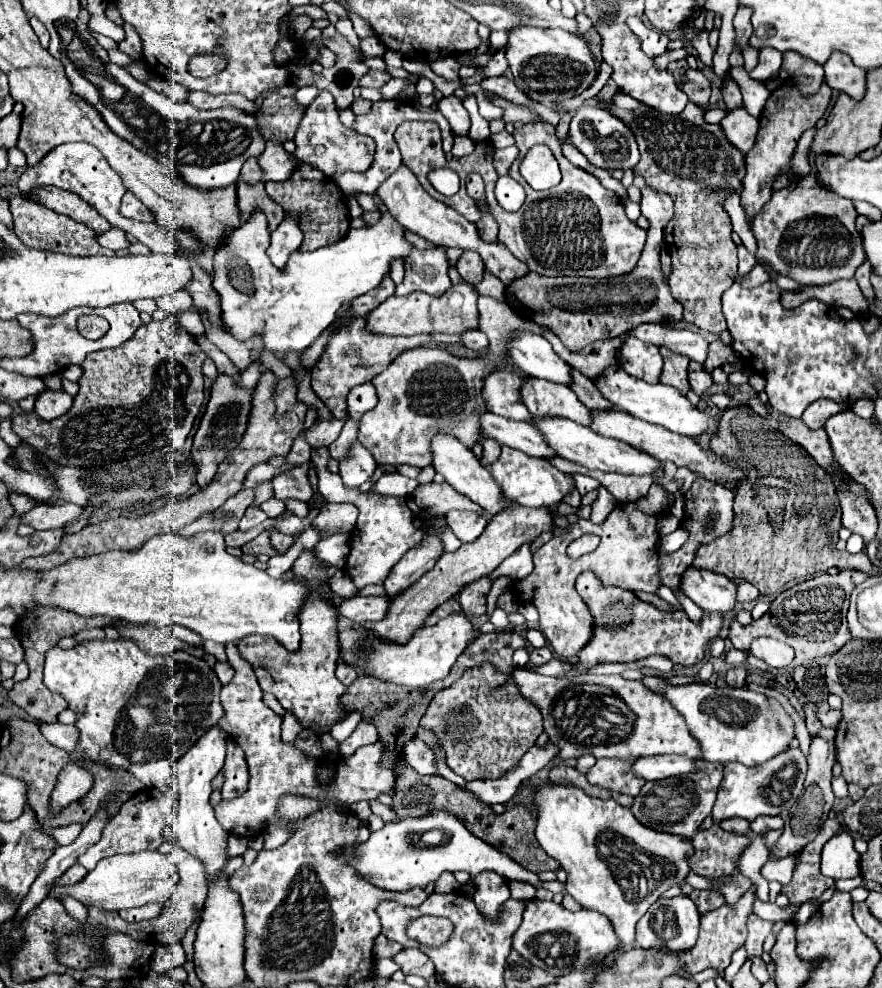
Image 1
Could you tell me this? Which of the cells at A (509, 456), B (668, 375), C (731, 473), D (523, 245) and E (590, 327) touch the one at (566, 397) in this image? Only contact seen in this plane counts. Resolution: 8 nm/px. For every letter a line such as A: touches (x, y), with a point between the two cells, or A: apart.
A: apart
B: apart
C: touches (590, 418)
D: apart
E: apart

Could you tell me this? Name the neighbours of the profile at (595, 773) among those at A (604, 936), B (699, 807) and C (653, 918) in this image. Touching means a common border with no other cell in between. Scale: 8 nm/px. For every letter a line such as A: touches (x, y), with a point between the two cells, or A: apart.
A: apart
B: touches (640, 790)
C: apart

